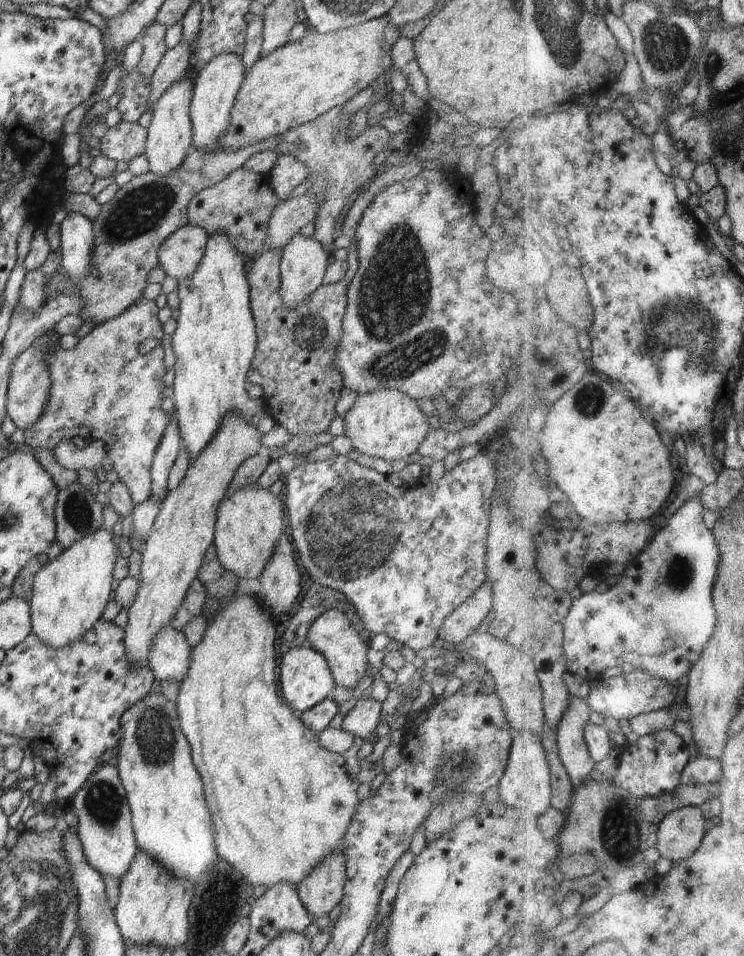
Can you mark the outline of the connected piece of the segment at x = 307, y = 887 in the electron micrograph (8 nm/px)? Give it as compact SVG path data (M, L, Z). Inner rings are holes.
M340 850L330 858L326 858L320 866L314 866L314 870L308 872L308 878L300 882L297 896L310 914L312 923L324 914L329 915L332 908L342 901L344 884L347 880L344 862Z

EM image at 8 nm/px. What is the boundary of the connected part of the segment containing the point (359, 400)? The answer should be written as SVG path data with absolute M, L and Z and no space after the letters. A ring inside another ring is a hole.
M378 390L358 395L343 419L344 435L348 436L356 450L390 461L408 461L431 431L429 418L420 410L418 402L398 390Z

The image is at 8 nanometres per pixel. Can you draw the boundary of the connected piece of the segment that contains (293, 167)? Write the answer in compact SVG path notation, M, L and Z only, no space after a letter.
M278 155L268 177L270 187L282 202L308 176L308 166L291 155Z

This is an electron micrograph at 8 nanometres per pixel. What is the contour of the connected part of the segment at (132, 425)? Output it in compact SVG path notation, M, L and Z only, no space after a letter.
M138 300L123 314L97 325L92 332L80 339L72 350L52 350L48 354L50 370L50 396L44 406L44 414L24 430L26 449L44 448L54 450L60 440L73 440L81 444L102 441L108 458L114 463L114 472L138 505L151 497L151 468L164 438L171 415L161 408L165 388L163 378L167 372L164 365L164 349L161 345L146 354L140 354L139 346L147 338L160 340L163 329L158 321L159 307L154 301Z

